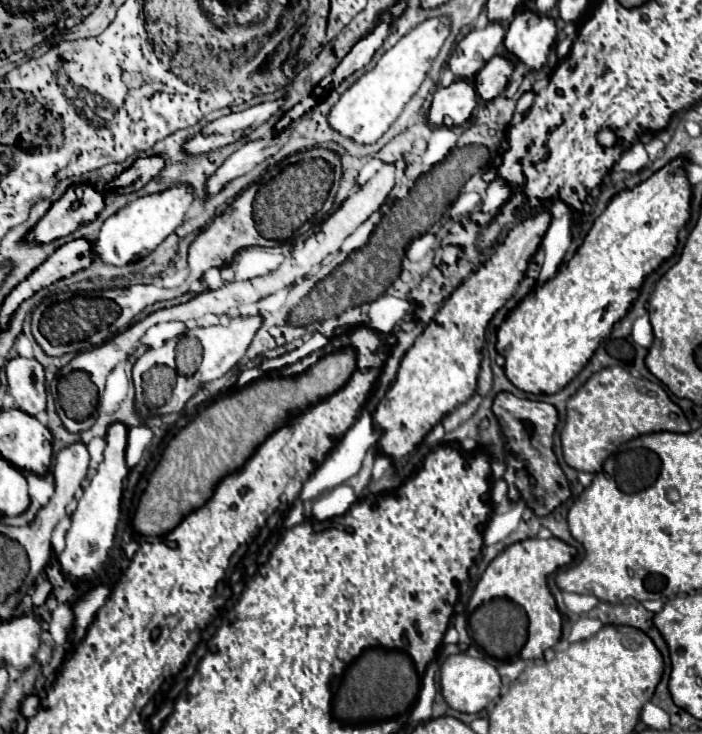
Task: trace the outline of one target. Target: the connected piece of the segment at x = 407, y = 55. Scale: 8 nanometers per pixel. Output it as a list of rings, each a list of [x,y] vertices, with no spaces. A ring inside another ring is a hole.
[[[429,18],[427,22],[421,22],[415,30],[405,34],[391,50],[387,50],[381,56],[375,68],[365,72],[331,108],[327,116],[329,126],[357,144],[377,142],[397,120],[405,104],[417,94],[447,34],[449,34],[449,22],[445,18]]]

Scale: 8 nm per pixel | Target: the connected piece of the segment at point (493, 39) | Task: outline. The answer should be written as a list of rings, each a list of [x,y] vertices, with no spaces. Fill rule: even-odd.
[[[499,22],[469,32],[449,58],[449,70],[453,76],[457,80],[471,80],[493,56],[503,56],[503,34],[505,28]]]

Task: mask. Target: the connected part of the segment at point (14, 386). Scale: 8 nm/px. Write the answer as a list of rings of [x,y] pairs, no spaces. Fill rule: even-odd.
[[[13,358],[7,364],[9,392],[15,398],[15,406],[29,416],[37,416],[45,410],[45,378],[43,368],[37,360]]]

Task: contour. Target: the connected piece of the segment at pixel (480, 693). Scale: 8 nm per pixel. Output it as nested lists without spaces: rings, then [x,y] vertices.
[[[453,654],[441,666],[441,694],[445,702],[459,712],[481,712],[499,698],[501,678],[493,664],[483,658],[473,658],[469,654]]]

